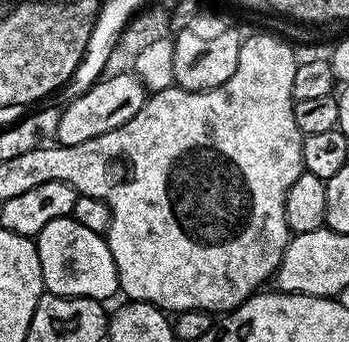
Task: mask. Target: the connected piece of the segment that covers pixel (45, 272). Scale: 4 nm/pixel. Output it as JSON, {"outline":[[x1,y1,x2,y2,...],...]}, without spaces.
{"outline":[[70,216,46,223,46,227,42,227,42,231,36,234,34,240,38,259,42,263,42,279,47,292,59,297,92,297,101,303,107,302,107,297,117,296,120,280,114,267,114,255,110,255,108,242,101,234,82,227,82,223]]}

